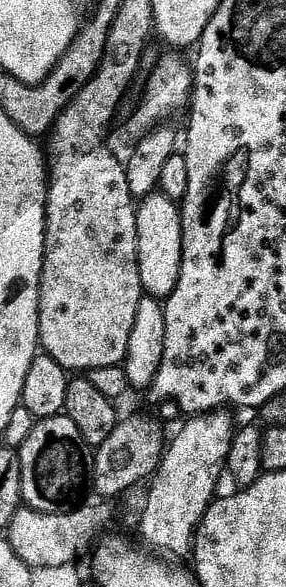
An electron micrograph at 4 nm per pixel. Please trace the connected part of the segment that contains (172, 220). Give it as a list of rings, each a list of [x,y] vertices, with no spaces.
[[[151,193],[137,204],[138,260],[142,290],[149,298],[165,301],[180,281],[182,268],[182,212],[179,204],[161,193]]]

